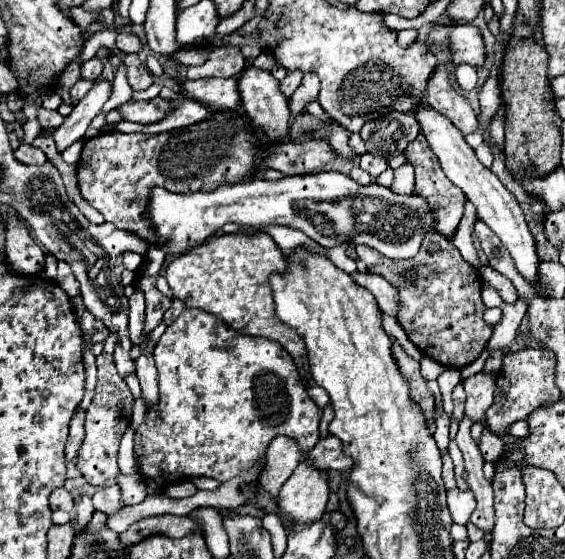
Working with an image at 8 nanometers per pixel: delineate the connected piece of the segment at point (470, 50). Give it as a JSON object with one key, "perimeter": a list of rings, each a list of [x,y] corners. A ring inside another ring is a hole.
{"perimeter":[[[451,25],[451,27],[437,27],[431,31],[429,41],[449,45],[453,53],[455,65],[467,63],[475,69],[481,69],[485,63],[485,43],[481,37],[479,27],[475,25]]]}

